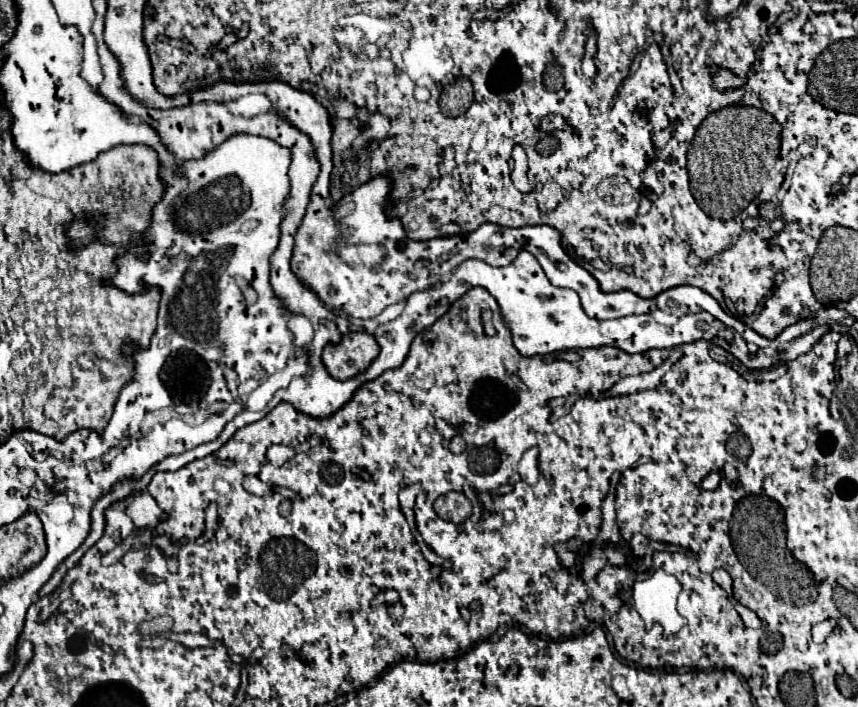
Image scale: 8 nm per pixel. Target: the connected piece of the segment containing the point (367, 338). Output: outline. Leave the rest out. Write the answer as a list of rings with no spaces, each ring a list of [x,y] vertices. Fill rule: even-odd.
[[[346,333],[338,343],[328,343],[322,351],[322,363],[334,379],[350,379],[378,355],[380,347],[376,339],[366,333]]]

